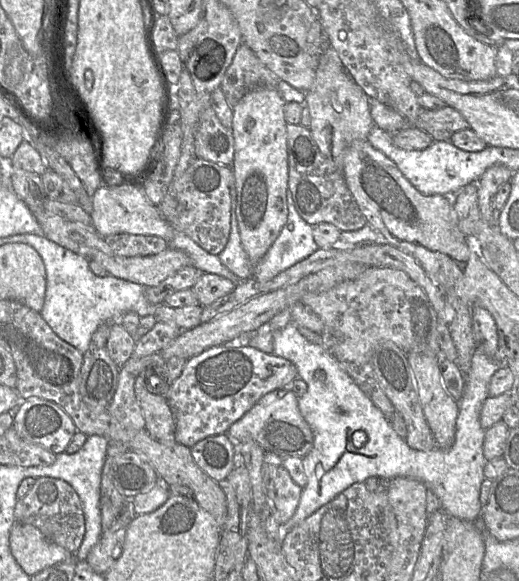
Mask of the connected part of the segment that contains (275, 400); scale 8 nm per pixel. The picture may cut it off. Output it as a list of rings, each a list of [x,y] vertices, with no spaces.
[[[278,388],[264,395],[241,419],[229,427],[227,435],[235,443],[253,439],[265,452],[275,453],[281,458],[304,458],[314,443],[313,430],[300,413],[298,397],[290,388]]]

